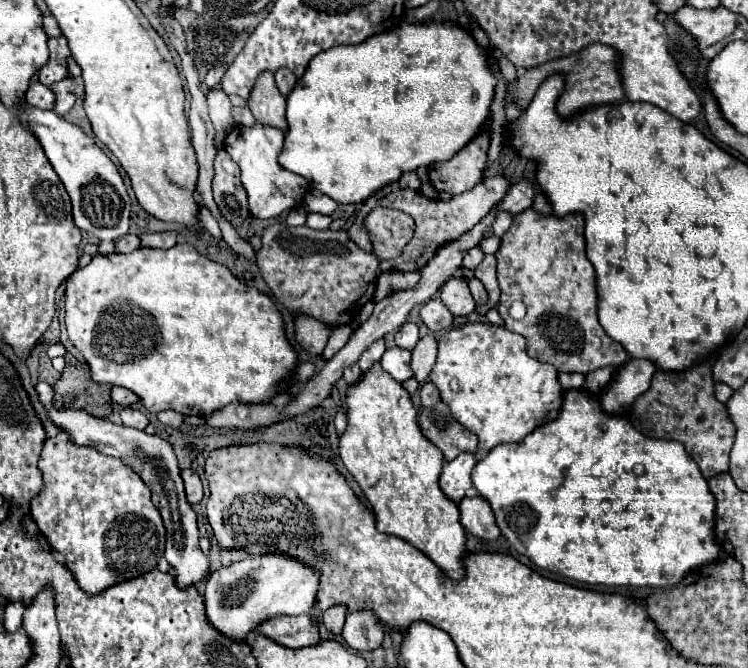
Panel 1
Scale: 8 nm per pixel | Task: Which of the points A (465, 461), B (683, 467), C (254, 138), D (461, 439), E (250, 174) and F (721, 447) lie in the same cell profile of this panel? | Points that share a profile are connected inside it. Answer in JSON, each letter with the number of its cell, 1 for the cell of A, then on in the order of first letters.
{"A":1,"B":2,"C":3,"D":4,"E":3,"F":5}

